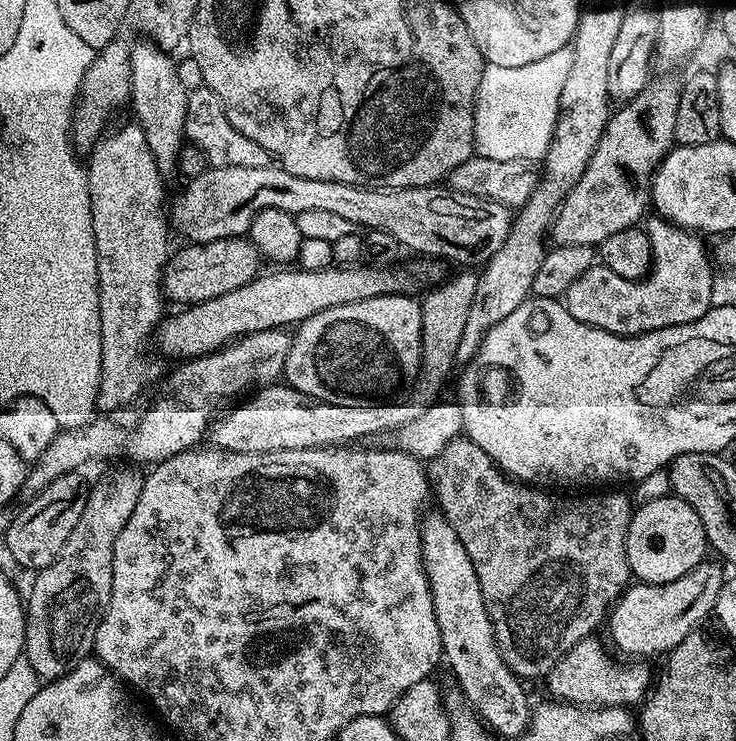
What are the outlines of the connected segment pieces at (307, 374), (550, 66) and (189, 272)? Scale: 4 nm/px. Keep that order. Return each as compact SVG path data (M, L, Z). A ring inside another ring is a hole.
M389 294L389 295L387 295L387 296L375 296L375 297L374 297L374 298L366 298L366 299L365 299L365 300L359 300L359 301L358 301L358 302L350 302L350 303L349 303L349 304L343 304L343 305L342 305L342 306L334 306L334 307L333 307L333 308L331 308L331 309L330 309L330 310L322 310L322 311L321 311L321 312L319 312L319 313L318 313L318 314L314 314L314 315L313 315L313 316L311 316L311 317L310 317L310 318L306 318L306 319L305 319L305 320L303 320L303 322L302 322L302 323L300 323L300 324L299 324L299 325L298 325L298 327L297 327L297 328L296 328L296 329L295 329L295 332L294 332L294 335L293 335L293 336L292 336L292 345L291 345L291 346L290 346L290 354L289 354L289 355L288 355L288 357L287 357L287 358L286 358L286 366L285 366L285 367L284 367L284 375L283 375L283 379L284 379L284 380L285 380L285 381L287 381L287 383L288 383L288 384L289 384L289 385L291 385L291 387L294 387L294 388L296 388L296 389L297 389L297 390L299 390L299 391L300 391L300 392L305 392L305 393L306 393L306 395L307 395L307 396L313 396L313 398L315 398L315 399L316 399L316 400L321 400L321 401L322 401L322 402L330 402L330 403L331 403L331 404L337 404L337 405L338 405L338 406L362 406L362 405L363 405L363 404L375 404L375 403L377 403L377 402L384 402L384 401L387 401L387 400L388 400L388 399L389 399L389 398L392 398L392 397L395 397L395 396L396 396L396 395L397 395L397 394L400 394L400 393L396 393L396 394L395 394L395 392L400 392L400 391L402 391L402 390L403 390L403 388L405 388L405 390L408 390L408 389L411 389L411 388L412 388L412 387L413 387L413 385L415 385L415 382L416 382L416 376L417 376L417 375L418 375L418 373L419 373L419 372L420 372L420 347L421 347L421 346L422 346L422 310L421 310L421 309L420 309L420 300L419 300L419 299L416 299L416 298L414 298L414 300L411 300L411 298L410 298L410 297L408 297L408 296L404 296L404 295L405 295L405 294Z
M571 47L554 50L554 54L546 54L546 58L538 58L538 62L529 62L527 66L485 64L482 82L478 82L474 108L475 155L482 158L494 158L497 162L543 161L554 134L554 126L560 110L562 86L566 86L566 78L570 75L570 66L574 66L574 54Z
M231 236L205 244L183 245L171 253L168 264L164 268L162 292L176 306L201 304L210 298L218 298L222 294L230 294L230 290L238 290L238 286L246 286L256 276L261 275L262 257L253 246L251 239L244 236ZM169 296L169 297L168 297Z

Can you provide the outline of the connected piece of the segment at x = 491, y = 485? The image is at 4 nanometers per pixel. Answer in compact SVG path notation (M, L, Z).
M457 438L452 440L438 454L435 460L431 461L426 468L428 479L430 481L431 491L434 498L440 502L439 511L454 526L454 534L462 538L462 546L466 546L466 554L470 554L470 562L474 562L474 570L478 574L478 582L482 586L482 598L486 602L486 610L490 614L492 629L498 642L498 650L506 662L506 666L515 676L527 678L527 676L547 677L548 671L551 670L578 642L589 639L596 627L605 623L606 617L612 610L612 605L616 603L624 594L624 589L629 587L633 579L632 571L626 558L626 534L628 533L628 524L632 521L634 504L631 499L627 500L620 490L608 490L605 496L588 496L585 500L567 500L564 494L553 494L548 490L541 490L536 486L519 483L509 478L501 468L497 466L474 441L467 438Z

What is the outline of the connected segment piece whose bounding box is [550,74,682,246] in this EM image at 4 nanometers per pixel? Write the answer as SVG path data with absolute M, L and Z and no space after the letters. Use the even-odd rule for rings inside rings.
M664 74L659 78L653 78L648 81L648 85L639 92L635 98L627 101L623 106L611 113L608 118L608 125L602 134L602 138L598 142L598 146L594 150L594 154L590 158L590 162L586 166L586 170L582 174L582 178L578 178L576 183L570 191L564 196L564 201L560 204L559 210L556 212L555 218L552 220L550 229L550 240L553 245L561 244L562 246L574 246L575 244L590 244L599 246L602 242L606 242L606 238L610 238L610 234L618 234L618 230L626 230L627 228L635 228L641 223L640 219L644 216L644 211L649 211L650 197L652 195L652 175L656 173L656 167L663 162L664 155L671 152L676 144L676 123L678 122L678 102L680 101L680 89L682 87L681 81L675 80L675 75Z

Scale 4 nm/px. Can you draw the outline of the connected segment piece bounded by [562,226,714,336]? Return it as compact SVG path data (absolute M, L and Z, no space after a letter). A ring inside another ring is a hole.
M675 226L665 227L664 241L653 243L652 246L652 269L642 280L621 278L614 274L602 263L593 264L582 278L570 285L570 290L562 297L562 303L578 322L586 322L586 326L594 326L598 330L606 330L610 334L619 336L640 336L643 332L662 330L666 326L682 326L686 322L694 322L702 318L709 310L711 304L711 284L714 277L714 264L710 259L710 252L704 249L704 244L697 233Z

